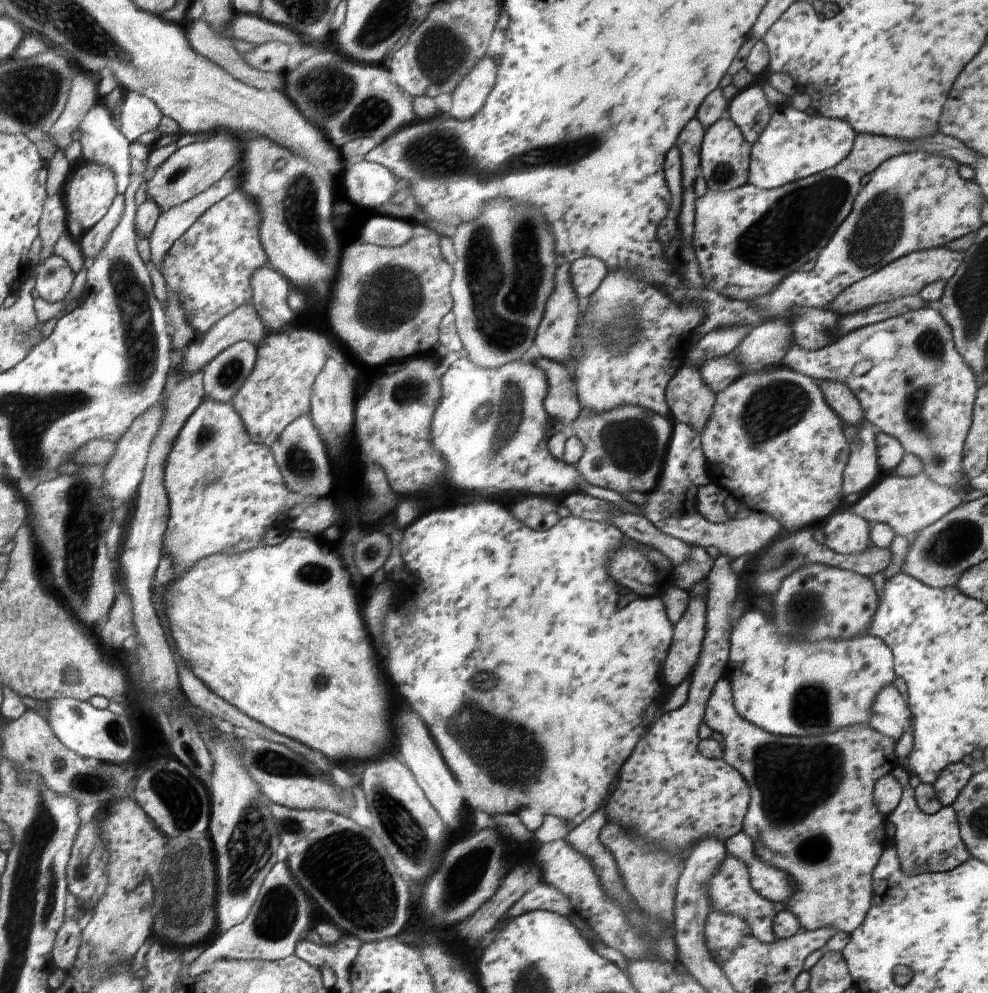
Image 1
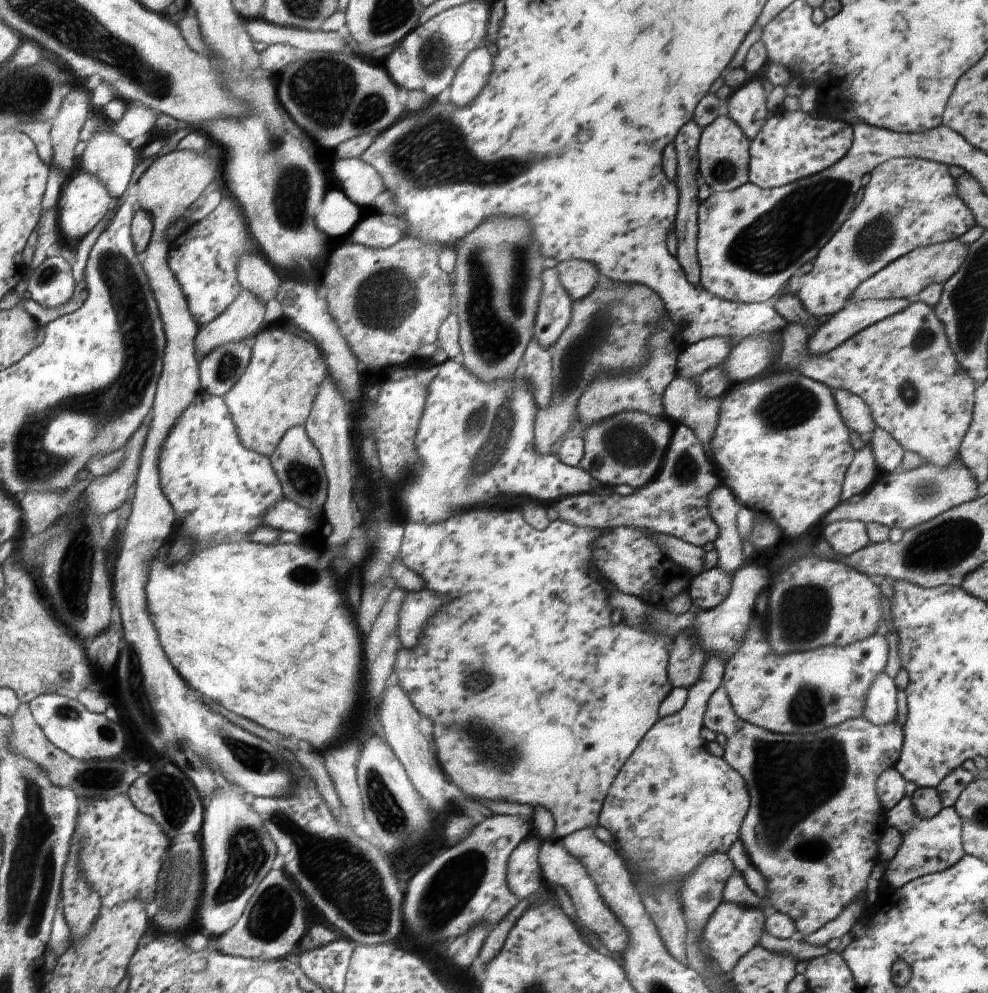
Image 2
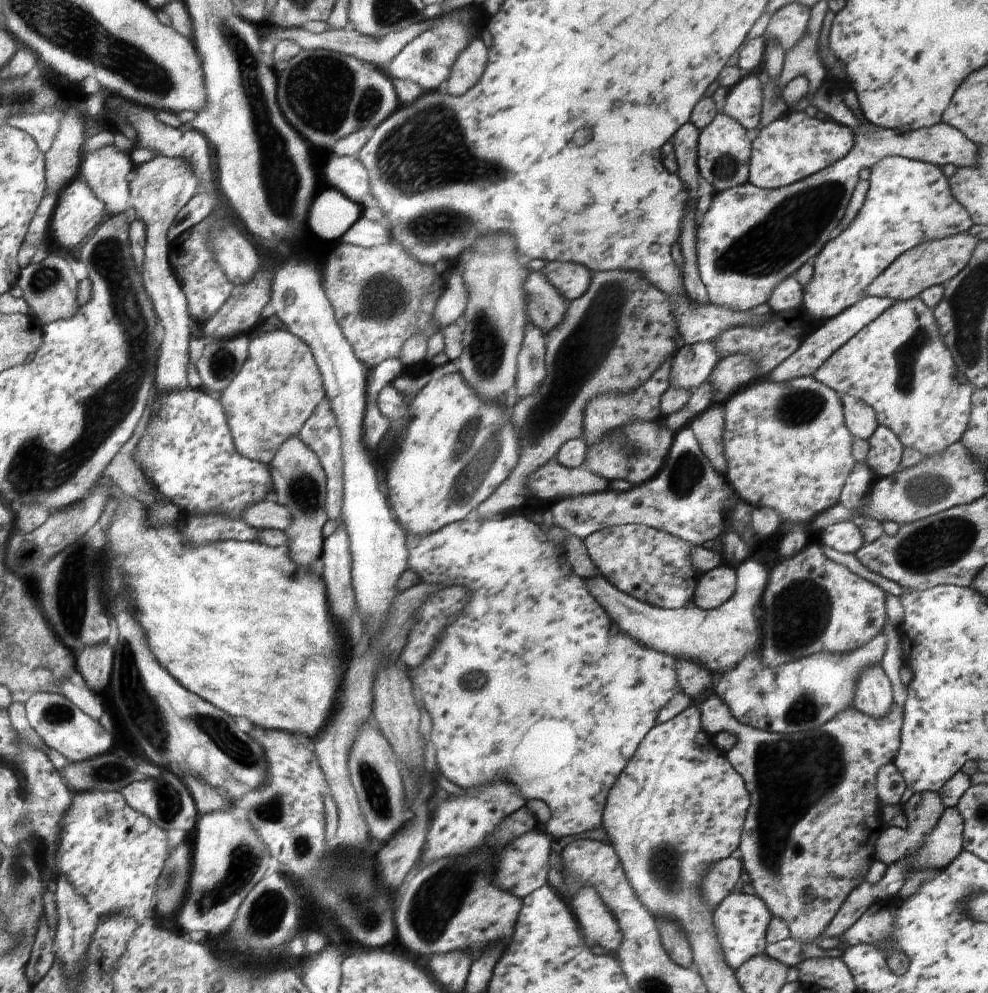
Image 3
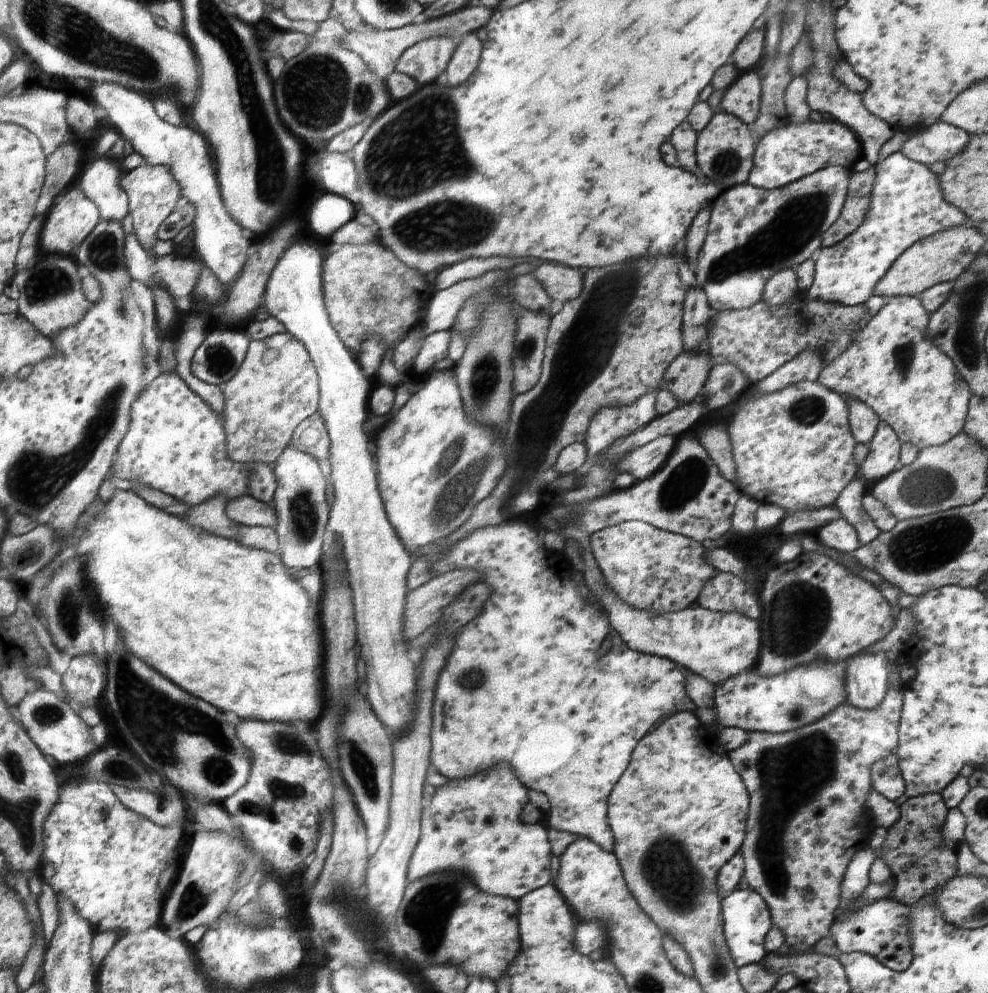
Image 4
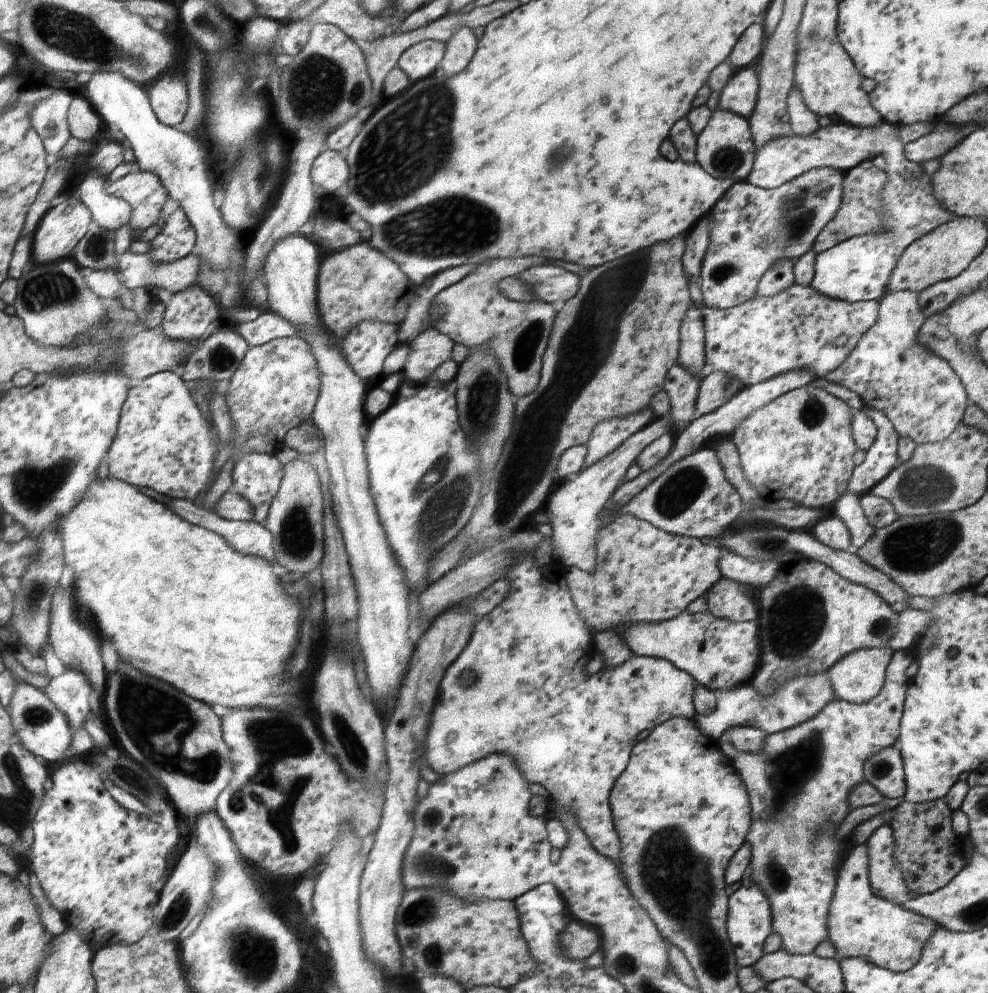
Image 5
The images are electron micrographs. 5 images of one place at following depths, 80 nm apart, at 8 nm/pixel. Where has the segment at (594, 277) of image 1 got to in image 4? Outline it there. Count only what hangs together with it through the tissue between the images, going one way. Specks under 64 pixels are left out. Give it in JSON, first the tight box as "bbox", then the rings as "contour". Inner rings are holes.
{"bbox":[531,262,585,302],"contour":[[[544,262],[531,272],[536,280],[550,292],[548,296],[556,302],[569,302],[580,296],[584,287],[585,270],[561,263]]]}

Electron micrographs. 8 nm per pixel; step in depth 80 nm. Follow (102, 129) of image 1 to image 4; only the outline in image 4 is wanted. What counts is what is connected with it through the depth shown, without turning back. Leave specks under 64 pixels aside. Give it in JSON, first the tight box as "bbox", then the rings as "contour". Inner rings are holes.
{"bbox":[79,155,129,222],"contour":[[[104,155],[86,168],[79,188],[101,210],[101,221],[121,222],[129,214],[129,197],[120,188],[123,169],[121,162]]]}

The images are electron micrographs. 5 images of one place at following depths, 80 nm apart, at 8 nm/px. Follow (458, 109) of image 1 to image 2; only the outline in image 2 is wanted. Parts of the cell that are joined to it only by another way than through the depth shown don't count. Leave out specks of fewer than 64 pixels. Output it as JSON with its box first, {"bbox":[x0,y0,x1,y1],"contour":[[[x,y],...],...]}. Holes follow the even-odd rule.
{"bbox":[450,45,492,108],"contour":[[[486,45],[470,52],[465,63],[458,68],[457,78],[450,84],[450,102],[458,108],[470,106],[482,94],[492,75],[492,56]]]}

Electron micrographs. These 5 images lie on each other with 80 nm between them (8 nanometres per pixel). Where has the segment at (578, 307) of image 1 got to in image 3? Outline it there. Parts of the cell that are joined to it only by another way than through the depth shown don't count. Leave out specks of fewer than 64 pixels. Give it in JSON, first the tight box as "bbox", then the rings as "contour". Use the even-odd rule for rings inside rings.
{"bbox":[526,271,568,334],"contour":[[[542,271],[530,274],[526,290],[529,322],[541,329],[544,334],[548,334],[562,322],[568,301]]]}

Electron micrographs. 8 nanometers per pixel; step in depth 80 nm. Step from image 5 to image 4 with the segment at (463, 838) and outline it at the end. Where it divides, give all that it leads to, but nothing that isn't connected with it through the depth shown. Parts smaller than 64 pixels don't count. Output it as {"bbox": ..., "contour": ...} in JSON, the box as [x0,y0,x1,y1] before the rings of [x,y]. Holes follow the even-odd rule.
{"bbox":[409,762,552,901],"contour":[[[504,762],[494,764],[468,778],[452,780],[448,786],[438,788],[434,797],[426,800],[425,811],[422,812],[421,842],[410,860],[409,882],[430,874],[458,872],[466,874],[468,880],[482,892],[506,896],[516,901],[551,883],[552,854],[546,838],[546,828],[539,823],[524,824],[520,820],[526,802],[528,790],[518,780],[514,770]]]}

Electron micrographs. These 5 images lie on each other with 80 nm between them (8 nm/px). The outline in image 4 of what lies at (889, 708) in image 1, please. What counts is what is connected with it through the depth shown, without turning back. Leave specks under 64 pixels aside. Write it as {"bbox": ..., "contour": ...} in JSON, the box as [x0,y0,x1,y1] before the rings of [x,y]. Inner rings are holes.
{"bbox":[844,652,888,710],"contour":[[[863,652],[847,660],[844,672],[844,688],[848,692],[847,703],[862,710],[874,710],[888,692],[888,671],[885,652]]]}

